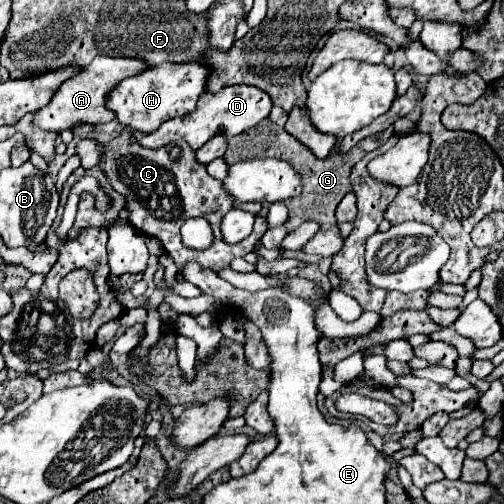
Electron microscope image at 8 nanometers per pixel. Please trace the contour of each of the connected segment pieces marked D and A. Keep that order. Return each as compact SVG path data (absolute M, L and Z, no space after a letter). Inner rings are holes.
M226 86L220 92L204 92L202 100L198 100L198 108L184 118L172 118L164 122L156 132L152 134L140 134L138 142L146 148L162 148L166 144L186 140L194 150L198 150L212 134L216 134L216 128L222 128L226 136L240 134L252 126L256 126L260 120L268 118L272 110L272 100L266 92L262 92L256 86Z
M96 56L74 80L66 80L62 88L58 88L58 94L52 96L52 102L38 110L34 116L34 124L38 124L42 130L62 132L66 128L72 128L76 122L88 122L88 124L100 124L110 122L116 118L112 110L106 108L108 94L126 78L136 76L144 72L148 66L144 60L138 58L110 58L110 56Z

